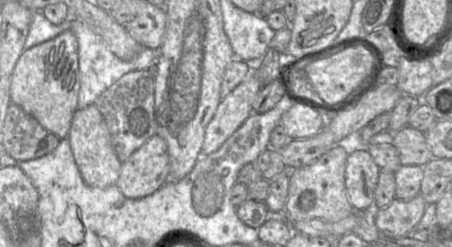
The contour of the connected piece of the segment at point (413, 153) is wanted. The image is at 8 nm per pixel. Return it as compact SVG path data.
M409 125L393 132L394 146L401 165L426 165L433 157L427 145L424 132Z

